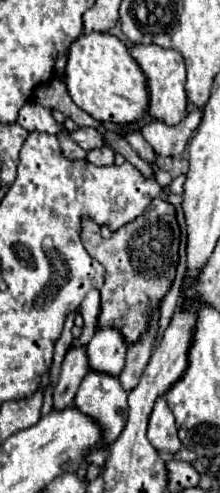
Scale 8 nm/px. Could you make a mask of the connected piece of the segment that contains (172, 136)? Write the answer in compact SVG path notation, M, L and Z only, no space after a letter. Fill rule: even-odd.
M193 110L177 126L167 126L163 122L147 122L141 132L157 156L179 156L187 148L199 122L201 110Z

